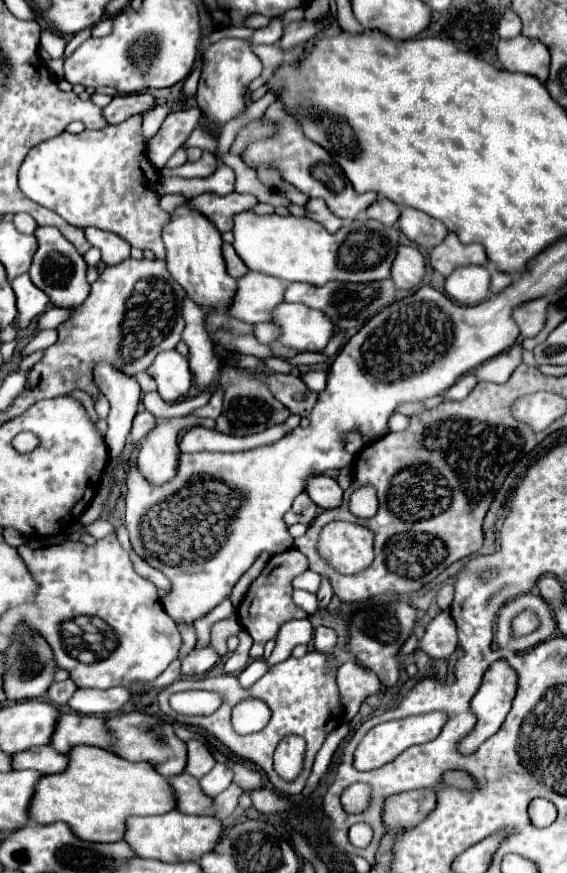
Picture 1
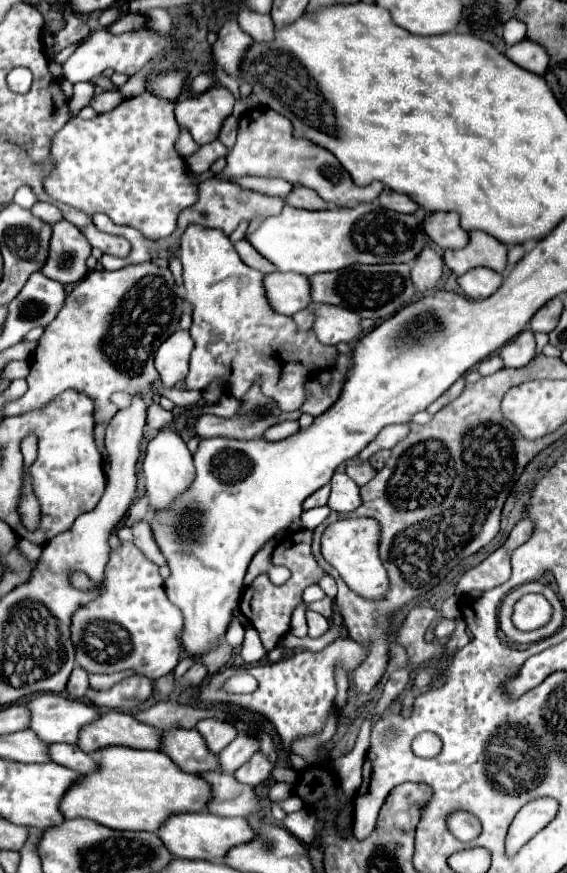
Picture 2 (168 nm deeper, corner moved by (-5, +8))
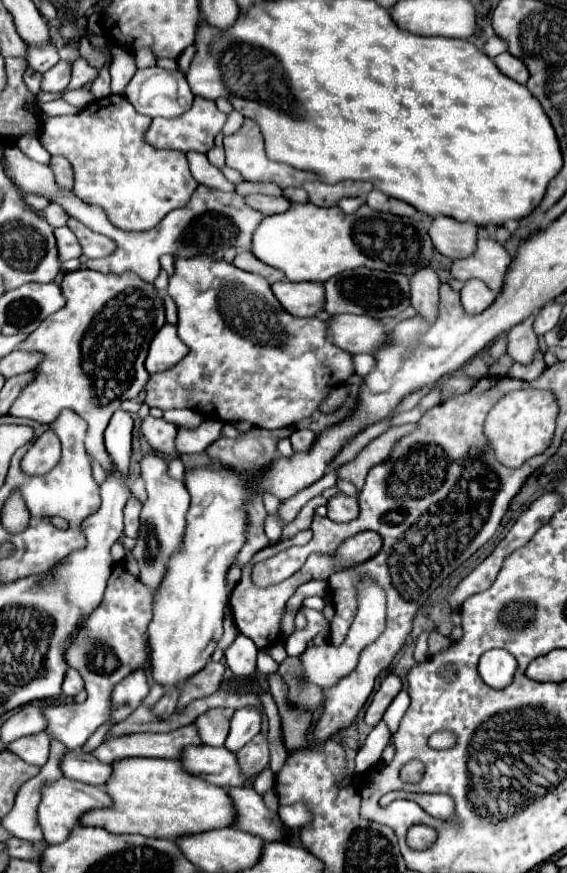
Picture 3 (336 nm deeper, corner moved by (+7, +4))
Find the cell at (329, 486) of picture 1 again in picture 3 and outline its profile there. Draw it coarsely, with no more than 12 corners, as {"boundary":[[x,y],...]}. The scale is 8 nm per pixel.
{"boundary":[[334,496],[328,502],[328,518],[350,522],[358,514],[358,500]]}

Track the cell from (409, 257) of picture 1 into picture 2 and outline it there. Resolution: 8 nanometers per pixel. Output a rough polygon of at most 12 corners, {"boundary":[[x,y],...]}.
{"boundary":[[424,248],[410,276],[420,292],[442,278],[442,258]]}

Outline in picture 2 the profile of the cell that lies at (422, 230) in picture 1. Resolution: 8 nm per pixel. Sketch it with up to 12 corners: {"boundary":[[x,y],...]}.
{"boundary":[[434,212],[422,228],[440,248],[462,248],[456,212]]}

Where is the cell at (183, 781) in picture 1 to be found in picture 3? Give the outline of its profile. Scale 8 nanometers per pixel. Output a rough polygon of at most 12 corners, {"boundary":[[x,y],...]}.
{"boundary":[[228,788],[236,826],[266,842],[286,838],[278,812],[254,788]]}

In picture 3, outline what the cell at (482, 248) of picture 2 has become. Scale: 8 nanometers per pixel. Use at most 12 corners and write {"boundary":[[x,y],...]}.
{"boundary":[[480,238],[472,258],[454,260],[456,280],[482,280],[502,292],[510,254]]}

